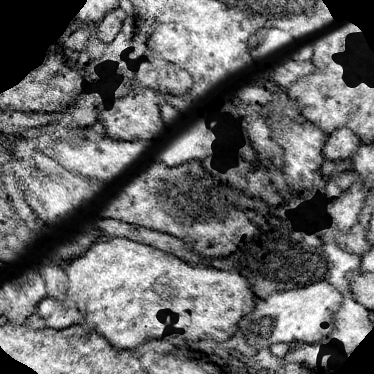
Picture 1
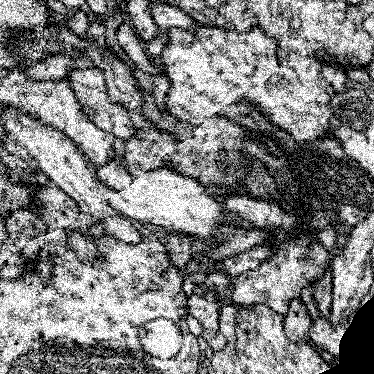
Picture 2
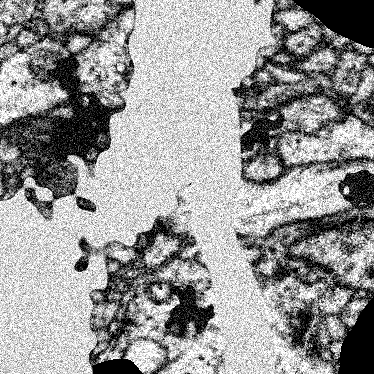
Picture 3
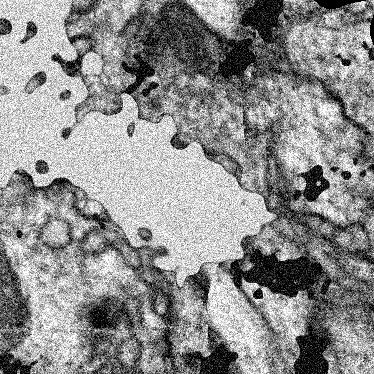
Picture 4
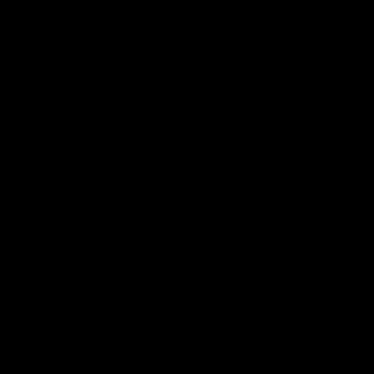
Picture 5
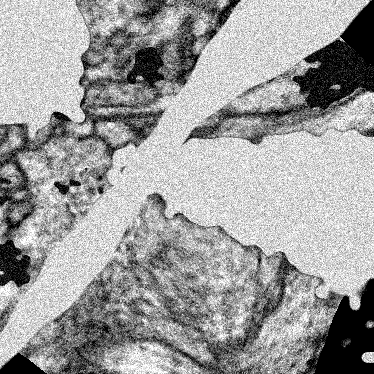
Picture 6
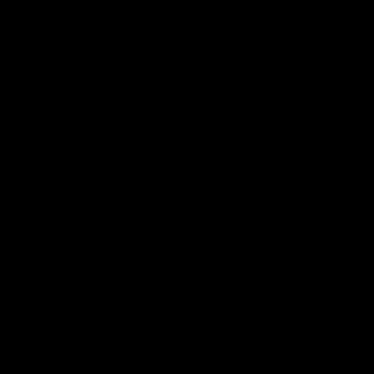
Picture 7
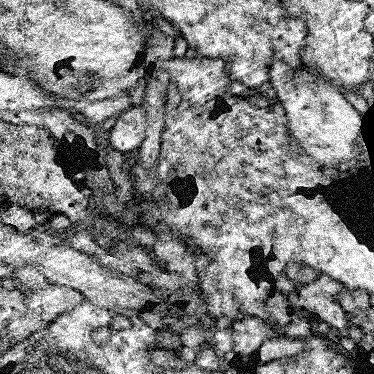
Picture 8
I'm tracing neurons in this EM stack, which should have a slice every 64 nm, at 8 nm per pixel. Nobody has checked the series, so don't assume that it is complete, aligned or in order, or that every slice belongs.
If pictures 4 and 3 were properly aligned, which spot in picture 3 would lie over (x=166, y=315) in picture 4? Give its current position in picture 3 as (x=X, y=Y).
(x=320, y=275)

